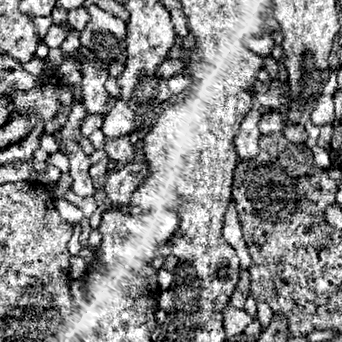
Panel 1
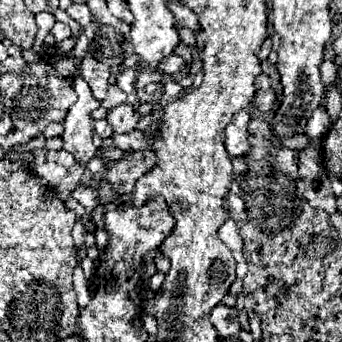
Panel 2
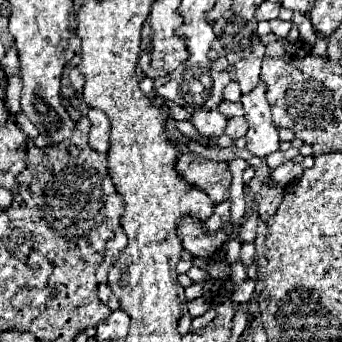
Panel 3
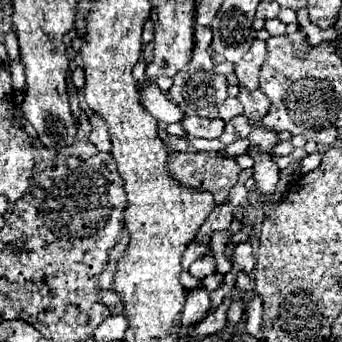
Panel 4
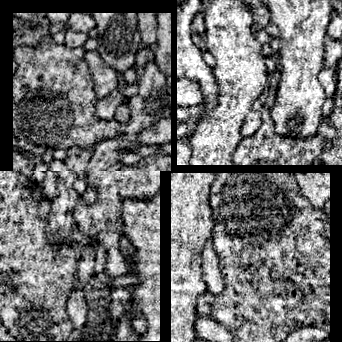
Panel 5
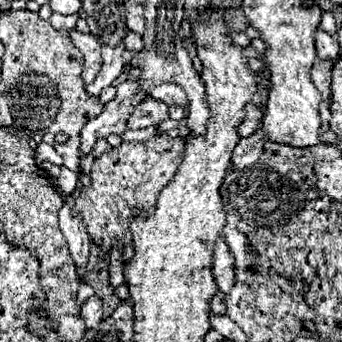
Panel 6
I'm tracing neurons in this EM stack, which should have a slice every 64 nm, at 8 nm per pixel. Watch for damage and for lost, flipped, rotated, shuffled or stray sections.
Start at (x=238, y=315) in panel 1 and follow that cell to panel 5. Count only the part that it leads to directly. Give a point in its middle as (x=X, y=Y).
(x=208, y=328)

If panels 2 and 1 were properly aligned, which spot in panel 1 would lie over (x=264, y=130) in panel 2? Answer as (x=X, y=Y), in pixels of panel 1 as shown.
(x=271, y=125)

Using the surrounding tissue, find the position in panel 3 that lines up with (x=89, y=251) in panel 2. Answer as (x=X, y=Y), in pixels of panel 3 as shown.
(x=250, y=254)

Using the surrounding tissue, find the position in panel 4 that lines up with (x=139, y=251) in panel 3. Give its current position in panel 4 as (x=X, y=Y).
(x=141, y=248)

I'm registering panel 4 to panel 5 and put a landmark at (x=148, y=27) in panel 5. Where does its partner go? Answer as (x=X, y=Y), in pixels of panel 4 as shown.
(x=204, y=13)

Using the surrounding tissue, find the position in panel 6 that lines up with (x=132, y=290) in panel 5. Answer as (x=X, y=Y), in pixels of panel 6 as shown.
(x=143, y=294)

